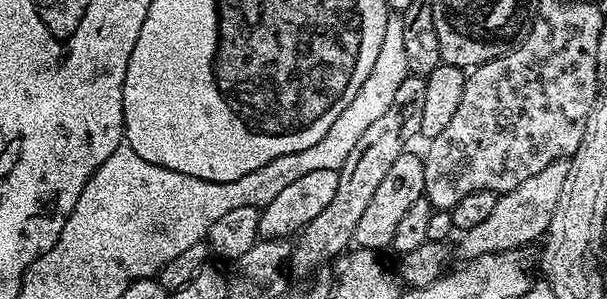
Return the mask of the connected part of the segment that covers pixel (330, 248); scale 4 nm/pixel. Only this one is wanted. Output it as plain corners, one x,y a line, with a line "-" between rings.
410,76
402,80
398,92
394,92
390,108
386,108
384,115
379,120
374,120
374,124
370,124
370,128
366,128
365,134
359,138
358,144
354,144
350,156
346,156
346,164
342,164
339,171
338,189
334,200
330,200
330,205
321,214
314,216
314,220
310,220
310,224
306,224
295,239
290,259
293,275
296,273
300,278
306,277
308,273
311,275
321,264
339,259
340,255
353,245
354,227
362,217
362,211
369,206
374,197
378,183
385,178
387,170
394,165
394,160
405,154
412,141
417,141
422,128
425,96
426,84
423,78

